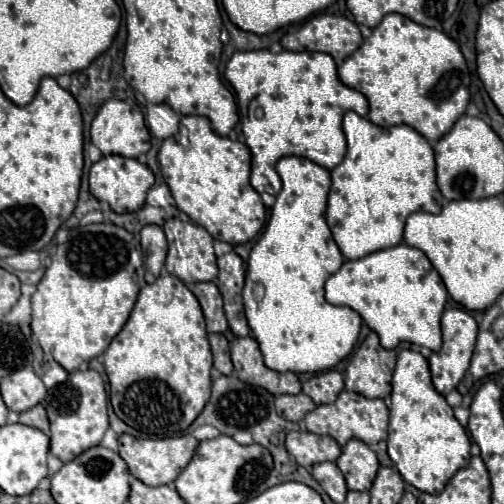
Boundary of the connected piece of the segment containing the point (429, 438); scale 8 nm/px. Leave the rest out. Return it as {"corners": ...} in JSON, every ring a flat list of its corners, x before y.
{"corners":[[404,349,398,355,396,367,392,376,392,391,390,394,390,425,388,425,388,455,394,461,406,483,412,483,418,491,424,493,440,493,444,485,452,479,458,469,464,469,470,461,470,439,462,425,456,421,452,407,446,403,444,395,440,395,430,379,428,361,412,351]]}

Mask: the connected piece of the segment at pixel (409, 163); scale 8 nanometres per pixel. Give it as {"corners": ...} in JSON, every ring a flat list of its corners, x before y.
{"corners":[[348,111,344,115,344,133,348,139,348,153,344,161,332,169,332,189,328,195,326,219,342,255,346,259,360,259,368,253,402,243,404,223,408,215,412,215,414,211,438,213,444,205,444,197,436,185,434,151,430,143,412,127,408,125,376,127,366,117]]}

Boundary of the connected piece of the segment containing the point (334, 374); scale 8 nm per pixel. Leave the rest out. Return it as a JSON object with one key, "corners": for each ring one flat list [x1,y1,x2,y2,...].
{"corners":[[324,371,302,385,302,391,316,403,334,403,344,389,344,377,338,371]]}

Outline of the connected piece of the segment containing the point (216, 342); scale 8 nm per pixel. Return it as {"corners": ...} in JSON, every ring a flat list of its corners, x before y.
{"corners":[[208,335,210,345,212,345,212,355,214,355,214,367,222,373,222,375,230,375,232,373,232,359,230,359,230,349,228,349,228,341,224,335]]}

